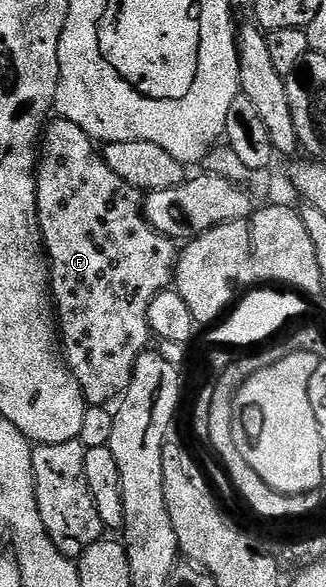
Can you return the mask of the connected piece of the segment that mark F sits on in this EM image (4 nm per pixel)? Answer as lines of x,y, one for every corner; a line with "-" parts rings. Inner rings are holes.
60,116
46,125
39,143
37,219
49,259
51,297
65,365
75,376
88,405
112,403
113,397
124,395
139,356
150,349
151,300
174,285
178,243
151,228
145,219
142,191
115,176
87,132

